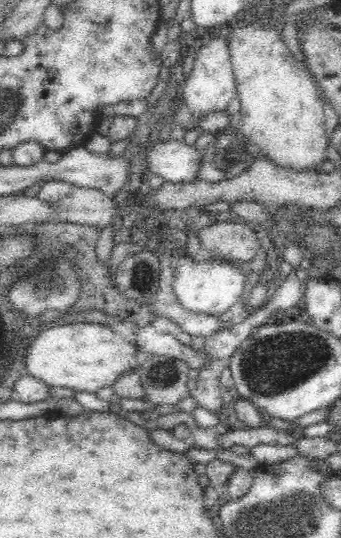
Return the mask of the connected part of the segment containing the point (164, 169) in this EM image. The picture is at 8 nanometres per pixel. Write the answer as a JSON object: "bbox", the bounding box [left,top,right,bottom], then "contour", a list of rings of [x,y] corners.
{"bbox":[146,141,203,182],"contour":[[[159,141],[149,149],[146,166],[150,174],[161,176],[165,182],[192,182],[203,159],[203,152],[184,141]]]}

